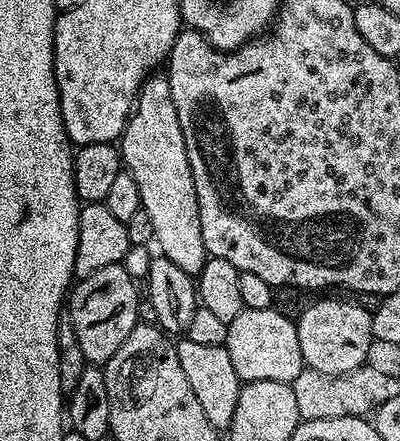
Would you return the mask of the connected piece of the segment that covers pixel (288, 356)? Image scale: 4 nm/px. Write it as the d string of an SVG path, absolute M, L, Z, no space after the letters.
M273 307L242 309L239 317L229 323L223 346L231 353L231 365L245 383L277 381L292 384L306 368L305 358L299 349L299 333L293 319L283 317Z

